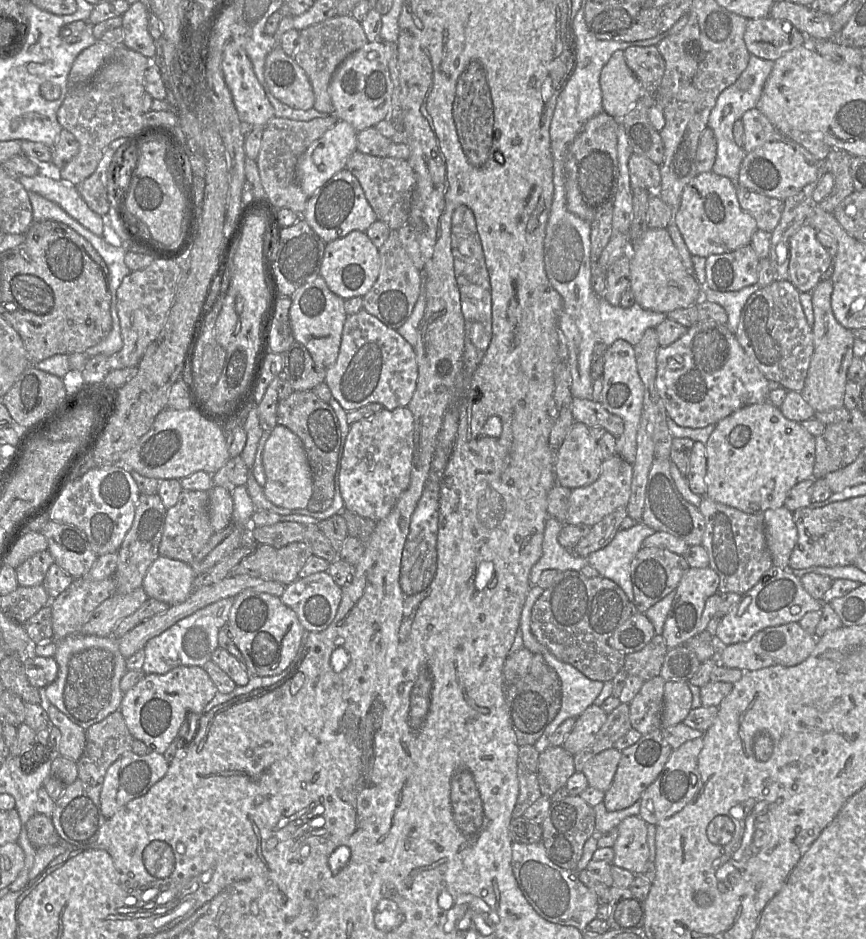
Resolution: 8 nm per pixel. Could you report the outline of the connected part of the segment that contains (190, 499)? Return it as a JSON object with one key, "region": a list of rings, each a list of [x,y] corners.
{"region":[[[183,489],[177,503],[167,509],[159,554],[190,564],[214,533],[209,514],[209,492]]]}

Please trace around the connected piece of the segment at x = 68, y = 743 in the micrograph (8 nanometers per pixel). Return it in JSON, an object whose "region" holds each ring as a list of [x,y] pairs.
{"region":[[[46,702],[46,711],[50,725],[56,726],[61,732],[61,741],[57,754],[77,762],[86,744],[85,729],[73,723],[64,713],[49,702]]]}

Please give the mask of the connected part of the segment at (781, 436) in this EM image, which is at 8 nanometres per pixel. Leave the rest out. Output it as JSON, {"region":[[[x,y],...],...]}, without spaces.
{"region":[[[770,402],[744,407],[720,420],[705,443],[707,470],[706,495],[716,502],[747,514],[760,514],[784,506],[788,492],[796,484],[813,478],[815,437],[799,422],[787,419]]]}

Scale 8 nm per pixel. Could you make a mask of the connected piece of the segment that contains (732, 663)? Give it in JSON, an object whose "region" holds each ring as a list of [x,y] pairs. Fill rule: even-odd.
{"region":[[[789,622],[767,627],[746,642],[738,642],[727,646],[718,646],[717,662],[729,668],[737,668],[743,672],[782,665],[794,666],[804,661],[814,650],[816,637],[806,633],[798,622]]]}

